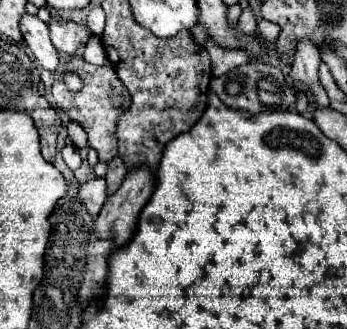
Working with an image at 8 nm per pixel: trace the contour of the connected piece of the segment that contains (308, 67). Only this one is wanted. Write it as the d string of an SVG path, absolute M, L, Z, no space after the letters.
M307 40L299 42L295 62L289 72L289 82L301 82L307 86L307 94L311 94L315 98L315 102L313 102L315 110L329 108L329 98L319 82L319 64L321 64L319 50Z

